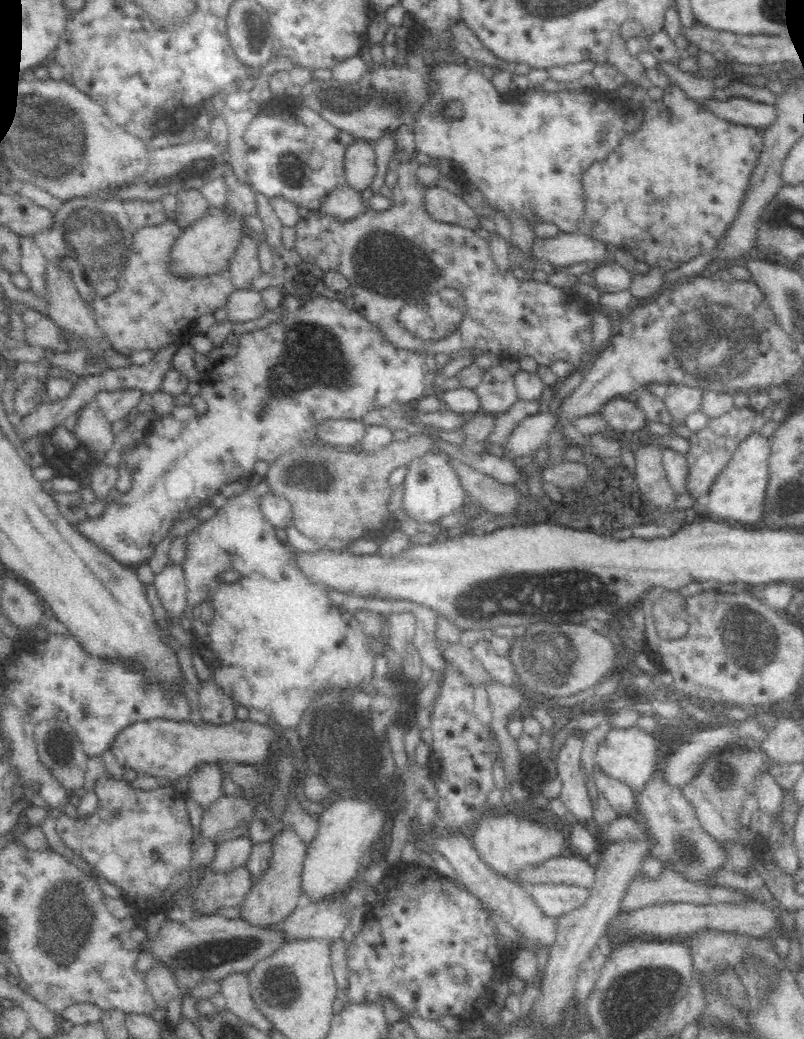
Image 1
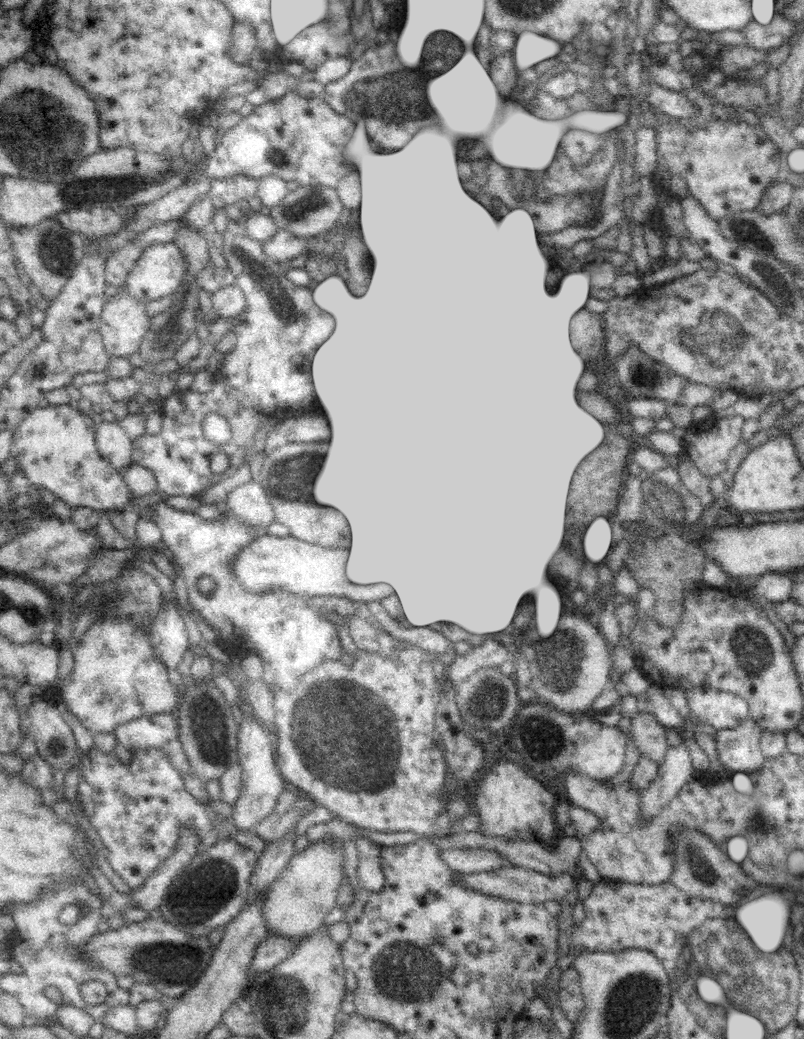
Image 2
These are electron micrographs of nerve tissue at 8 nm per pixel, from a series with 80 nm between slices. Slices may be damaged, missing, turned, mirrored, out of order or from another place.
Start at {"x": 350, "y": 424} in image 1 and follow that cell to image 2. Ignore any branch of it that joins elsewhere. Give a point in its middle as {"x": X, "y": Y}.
{"x": 312, "y": 429}

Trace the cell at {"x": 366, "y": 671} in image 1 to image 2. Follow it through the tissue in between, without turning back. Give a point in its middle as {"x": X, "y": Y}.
{"x": 282, "y": 629}

